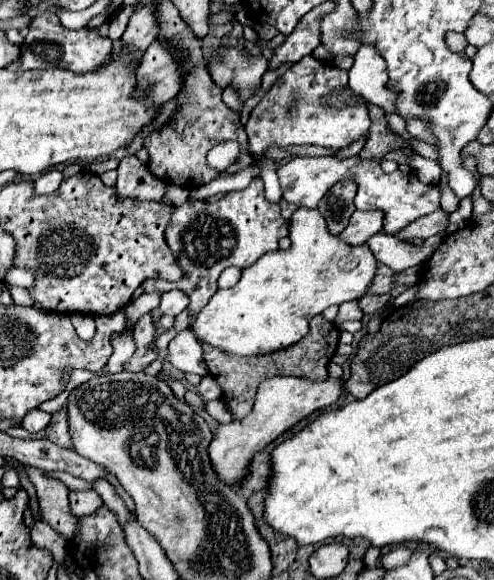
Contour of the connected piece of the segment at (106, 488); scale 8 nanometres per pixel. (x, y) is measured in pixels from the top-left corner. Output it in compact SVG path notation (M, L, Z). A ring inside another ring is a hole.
M99 478L99 480L93 482L91 486L93 486L93 490L103 498L105 506L109 506L109 510L113 510L113 512L117 514L119 522L125 524L125 522L129 520L129 510L125 508L125 502L123 502L121 496L117 494L117 490L115 490L105 478Z

